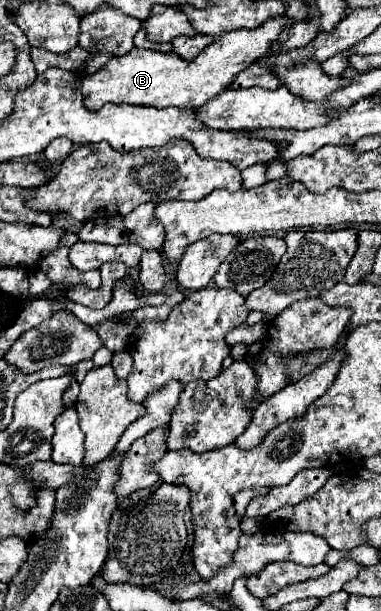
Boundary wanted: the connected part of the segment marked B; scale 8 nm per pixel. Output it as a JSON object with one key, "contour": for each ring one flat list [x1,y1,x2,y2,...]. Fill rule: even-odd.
{"contour":[[288,17,268,19,264,25,256,29,238,29,230,31,212,45,208,45,194,61,184,61,176,53,160,53,152,49,134,47,128,55,120,55,110,59,104,67,100,67,92,75,82,77,82,95,84,107,90,111,98,111,106,103,116,105,144,105,144,107,182,107,182,109,198,109,214,95,228,89,234,77,244,71,252,61,266,57,270,51,270,43,278,39,282,29,292,23]]}

